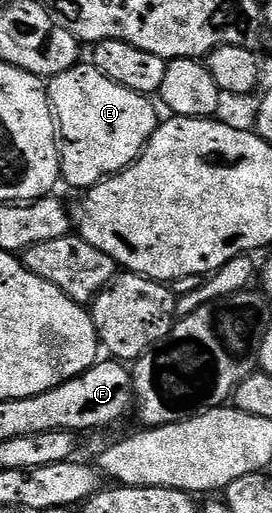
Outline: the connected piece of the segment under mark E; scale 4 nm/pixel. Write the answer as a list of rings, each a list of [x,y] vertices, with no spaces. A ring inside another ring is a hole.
[[[77,64],[60,75],[47,79],[48,102],[56,119],[56,132],[60,147],[60,176],[79,192],[87,192],[105,178],[119,174],[131,166],[147,146],[158,125],[157,103],[149,95],[139,94],[114,80],[110,80],[95,64]]]

